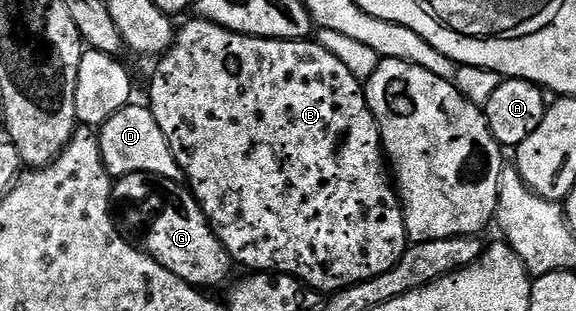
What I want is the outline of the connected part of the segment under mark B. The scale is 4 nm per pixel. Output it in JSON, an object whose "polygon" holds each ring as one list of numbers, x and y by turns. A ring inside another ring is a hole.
{"polygon":[[193,18,189,24,184,24,181,28,179,25,172,47,159,57,157,64,160,65,157,66,156,73,152,76,152,85,148,88,154,118,158,118,158,126,162,126,162,134,166,134,166,142,170,142,170,150,174,150,174,158,178,158,178,166,184,171,187,187,206,214,208,224,239,267,241,264,248,268,244,270,251,270,256,274,293,276,321,294,335,294,341,288,349,288,352,284,378,278,378,274,386,274,386,270,390,270,404,257,410,241,397,189,390,183,390,176,386,171,380,127,376,124,364,96,365,85,334,54,311,39,267,40,257,36,243,36,209,20]]}

